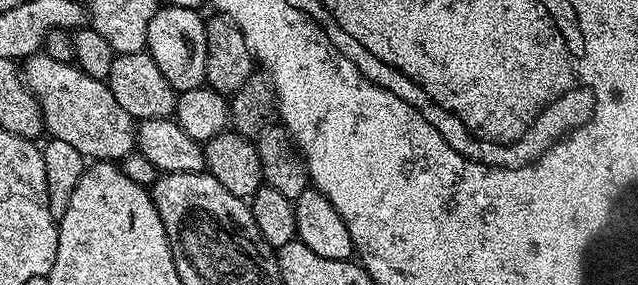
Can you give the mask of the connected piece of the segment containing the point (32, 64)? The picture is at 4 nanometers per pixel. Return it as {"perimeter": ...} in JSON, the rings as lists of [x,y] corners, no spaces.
{"perimeter":[[[35,54],[27,57],[22,64],[22,75],[24,77],[24,85],[28,87],[35,98],[38,106],[42,110],[42,118],[44,119],[44,132],[53,140],[61,140],[70,146],[74,146],[74,150],[78,150],[78,154],[82,154],[92,162],[120,162],[123,156],[128,156],[134,152],[136,148],[136,129],[134,127],[134,118],[130,114],[126,114],[126,110],[122,110],[122,106],[118,106],[118,102],[114,102],[114,94],[110,94],[107,83],[103,80],[95,80],[90,78],[90,74],[86,74],[75,63],[67,64],[64,60],[55,60],[52,56],[44,56],[45,54]]]}

